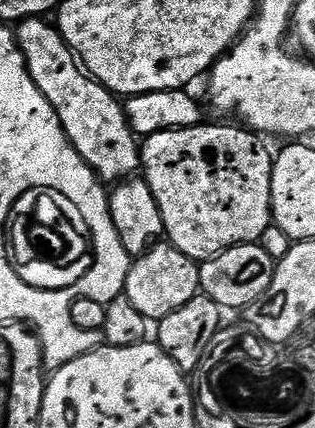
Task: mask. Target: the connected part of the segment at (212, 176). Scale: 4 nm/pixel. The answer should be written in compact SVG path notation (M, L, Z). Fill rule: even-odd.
M204 123L201 125L194 125L193 127L189 127L188 129L166 129L165 131L161 131L160 133L155 133L152 137L146 138L142 142L141 145L141 177L142 180L147 182L147 186L149 187L149 191L153 191L153 199L157 203L157 207L161 211L161 219L163 220L163 232L165 234L166 240L170 242L170 244L175 245L177 247L177 251L181 251L186 255L186 257L191 257L197 263L202 263L208 261L211 257L216 257L219 253L224 253L226 249L229 247L237 247L238 245L253 245L263 240L263 232L265 231L265 227L269 227L273 224L271 220L271 166L273 164L273 153L272 150L267 150L265 146L262 145L260 138L256 136L256 134L252 133L250 129L246 127L240 127L235 123L227 123L231 125L210 125L210 123Z

